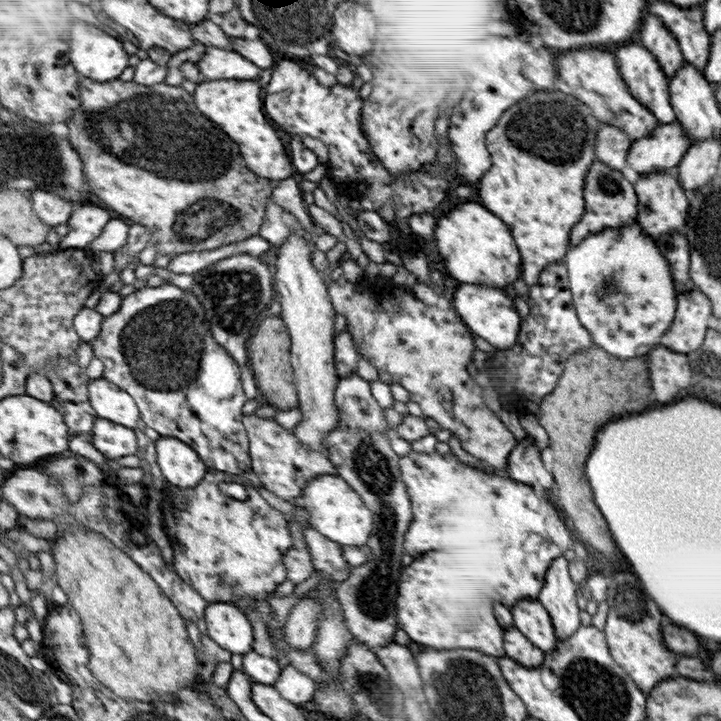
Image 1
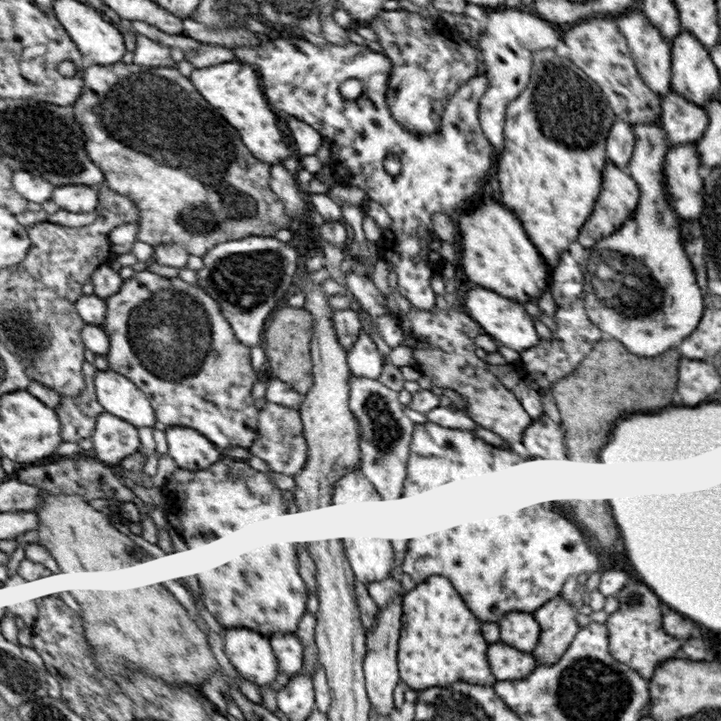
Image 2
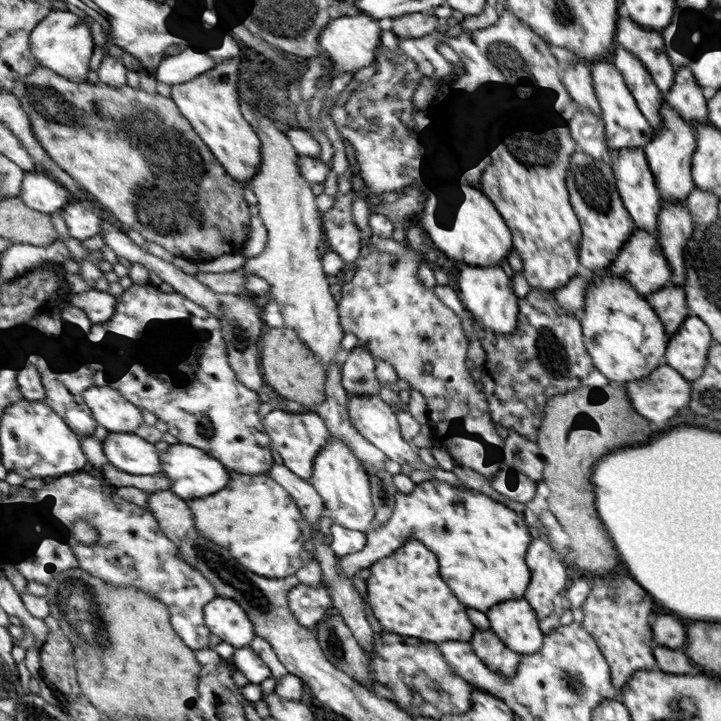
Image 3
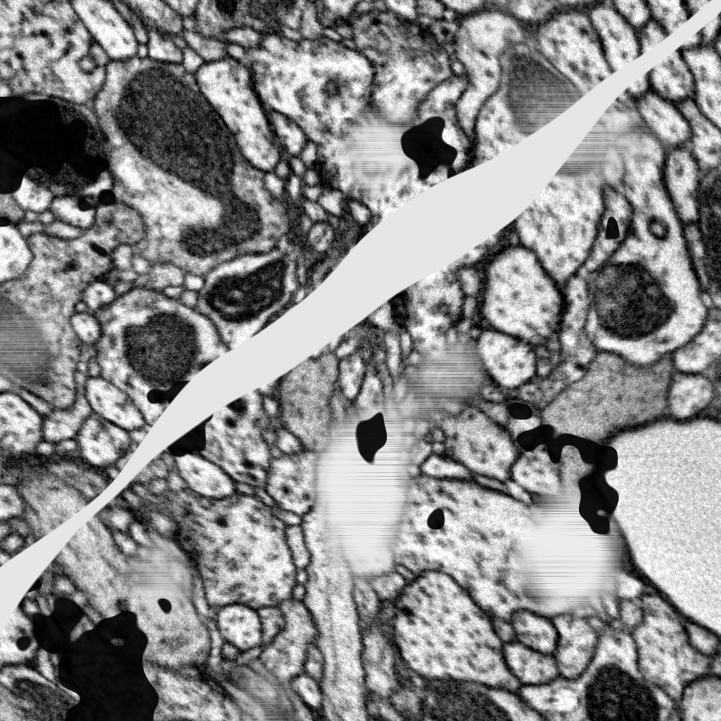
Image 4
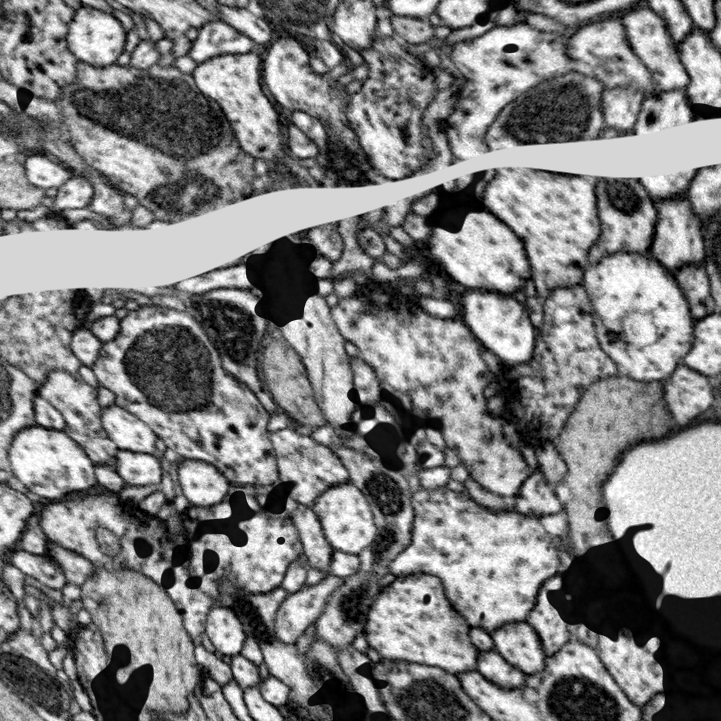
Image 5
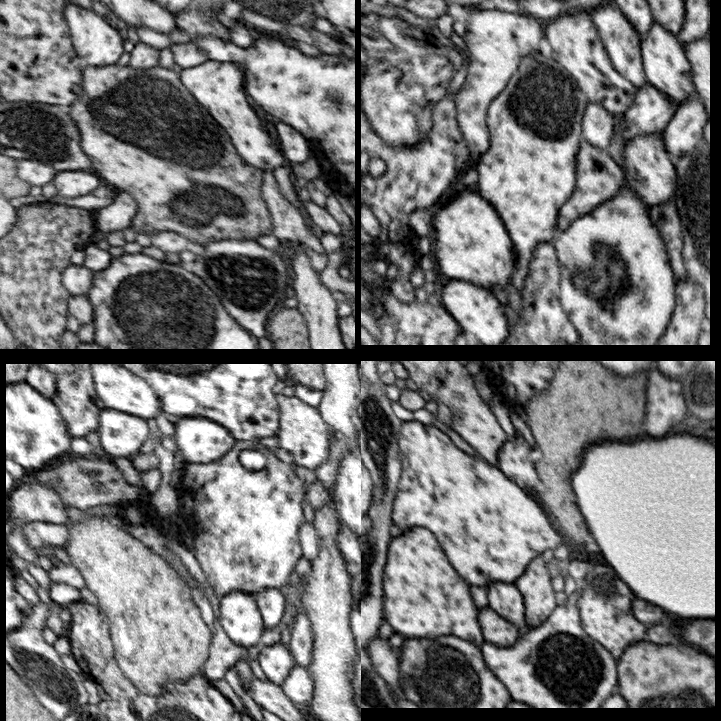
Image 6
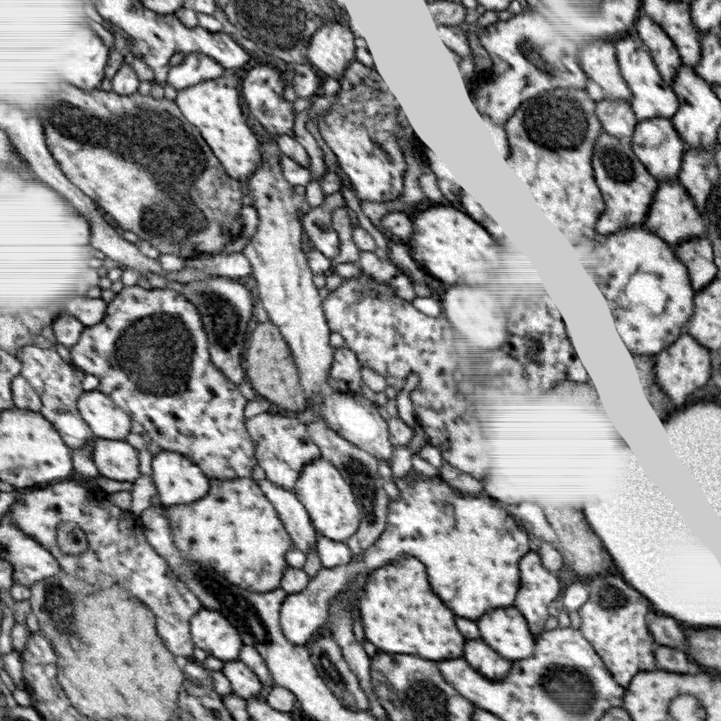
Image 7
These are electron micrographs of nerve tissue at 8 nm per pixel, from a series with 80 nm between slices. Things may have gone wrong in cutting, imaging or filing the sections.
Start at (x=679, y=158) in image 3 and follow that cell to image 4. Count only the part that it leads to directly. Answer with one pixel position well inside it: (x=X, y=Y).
(x=670, y=77)

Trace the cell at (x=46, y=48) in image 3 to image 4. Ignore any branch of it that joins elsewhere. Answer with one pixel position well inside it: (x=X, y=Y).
(x=117, y=36)

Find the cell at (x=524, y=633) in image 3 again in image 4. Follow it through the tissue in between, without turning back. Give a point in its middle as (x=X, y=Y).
(x=534, y=632)

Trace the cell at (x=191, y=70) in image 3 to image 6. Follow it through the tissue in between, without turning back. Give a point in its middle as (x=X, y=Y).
(x=322, y=96)

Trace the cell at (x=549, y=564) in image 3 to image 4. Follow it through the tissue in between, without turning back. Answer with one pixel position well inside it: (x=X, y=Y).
(x=576, y=640)

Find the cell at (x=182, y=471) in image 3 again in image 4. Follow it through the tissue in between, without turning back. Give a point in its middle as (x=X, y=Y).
(x=206, y=478)

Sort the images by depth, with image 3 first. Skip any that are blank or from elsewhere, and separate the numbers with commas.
3, 7, 5, 1, 6, 2, 4

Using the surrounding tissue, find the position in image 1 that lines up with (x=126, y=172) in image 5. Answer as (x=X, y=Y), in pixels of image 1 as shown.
(x=136, y=200)

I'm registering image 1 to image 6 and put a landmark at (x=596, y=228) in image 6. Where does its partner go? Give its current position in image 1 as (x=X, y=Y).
(x=607, y=246)

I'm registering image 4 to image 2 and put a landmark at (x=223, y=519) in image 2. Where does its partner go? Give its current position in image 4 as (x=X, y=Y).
(x=233, y=544)

